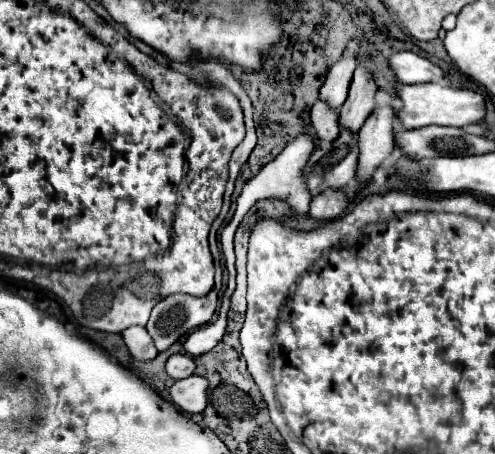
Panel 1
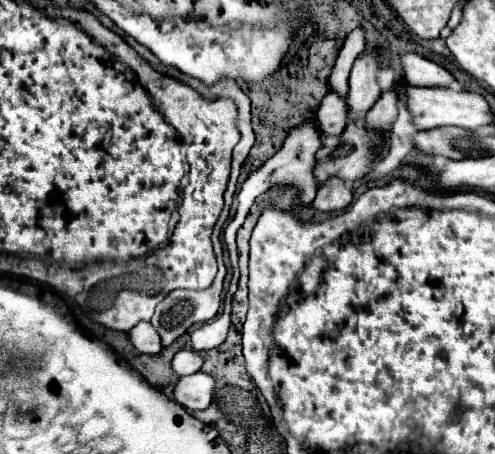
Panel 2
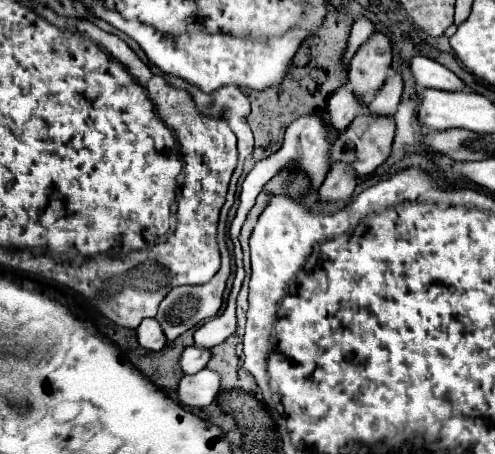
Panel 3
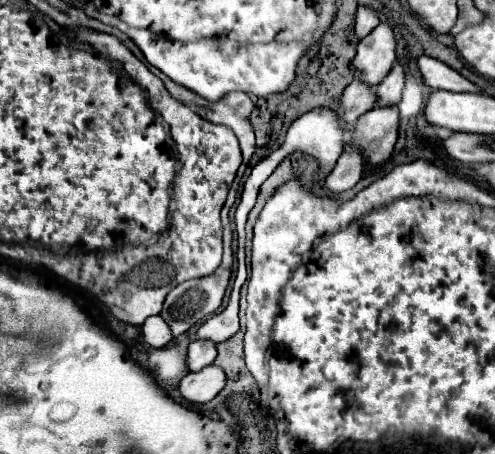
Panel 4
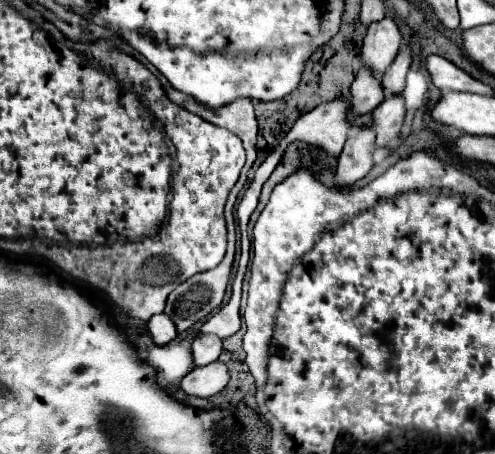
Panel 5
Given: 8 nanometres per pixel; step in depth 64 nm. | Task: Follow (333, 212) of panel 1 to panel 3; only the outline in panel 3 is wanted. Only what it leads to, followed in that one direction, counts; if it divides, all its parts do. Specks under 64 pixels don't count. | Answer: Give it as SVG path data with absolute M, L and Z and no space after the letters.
M342 162L342 164L334 164L324 180L324 184L320 186L320 200L328 200L328 202L336 202L336 200L346 200L352 196L356 188L356 170Z

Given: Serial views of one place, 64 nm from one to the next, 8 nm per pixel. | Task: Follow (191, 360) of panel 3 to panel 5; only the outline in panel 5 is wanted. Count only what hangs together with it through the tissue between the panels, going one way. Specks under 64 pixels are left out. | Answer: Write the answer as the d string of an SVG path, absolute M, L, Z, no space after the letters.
M200 334L192 344L192 354L194 354L196 366L216 362L220 352L222 352L222 340L214 334Z

